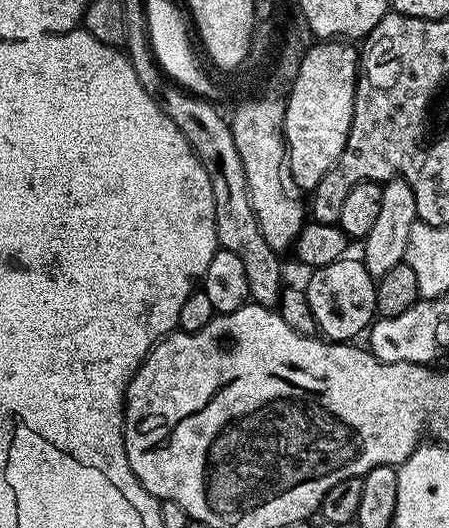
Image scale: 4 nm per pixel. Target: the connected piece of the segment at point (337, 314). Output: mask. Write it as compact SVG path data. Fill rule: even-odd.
M344 257L314 268L311 280L305 284L309 309L313 313L318 330L331 341L355 341L359 334L366 332L376 318L375 284L377 282L362 258Z

